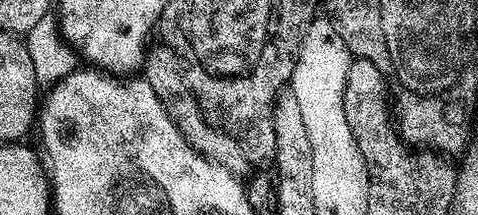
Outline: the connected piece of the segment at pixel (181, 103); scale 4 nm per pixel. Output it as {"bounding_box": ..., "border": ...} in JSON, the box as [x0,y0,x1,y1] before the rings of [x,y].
{"bounding_box":[144,42,252,178],"border":[[[158,42],[155,48],[153,45],[149,49],[144,61],[144,78],[150,83],[152,90],[156,90],[156,98],[160,98],[160,102],[172,118],[176,130],[180,130],[180,134],[184,134],[184,138],[192,146],[192,150],[196,150],[214,164],[224,166],[233,176],[246,178],[251,175],[252,169],[248,158],[244,158],[244,150],[240,150],[240,142],[236,142],[236,138],[232,138],[227,132],[222,132],[215,124],[208,123],[204,118],[194,91],[188,86],[186,73],[178,55],[169,44]]]}

